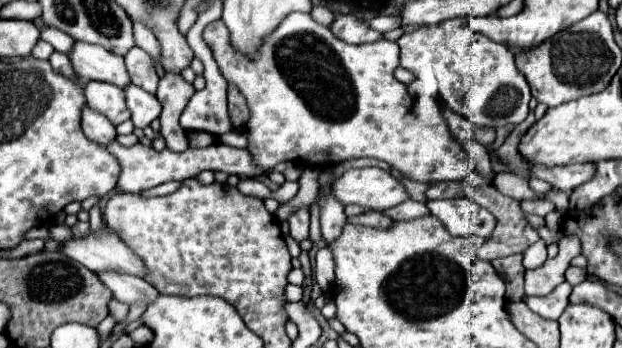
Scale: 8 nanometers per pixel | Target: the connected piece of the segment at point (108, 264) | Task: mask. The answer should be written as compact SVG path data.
M88 235L82 239L66 241L62 251L88 267L90 271L118 271L143 278L146 267L140 259L134 255L126 243L122 243L116 235Z

